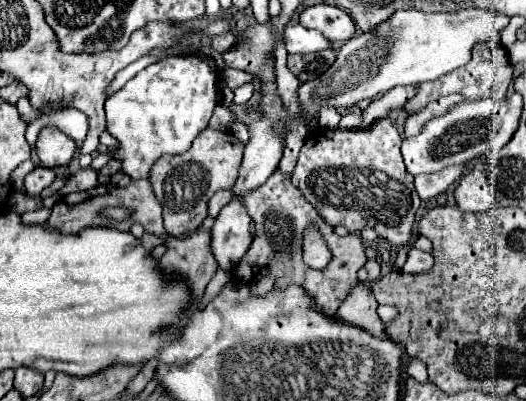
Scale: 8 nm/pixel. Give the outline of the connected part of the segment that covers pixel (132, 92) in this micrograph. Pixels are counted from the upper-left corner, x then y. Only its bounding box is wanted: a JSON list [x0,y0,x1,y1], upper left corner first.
[105,54,219,180]

